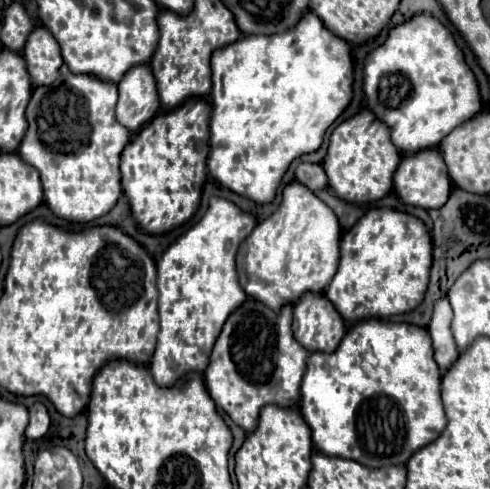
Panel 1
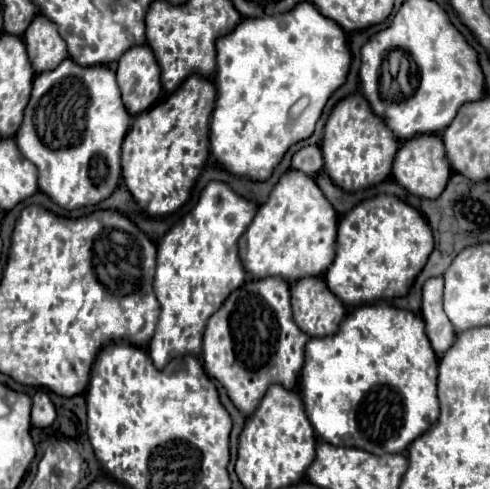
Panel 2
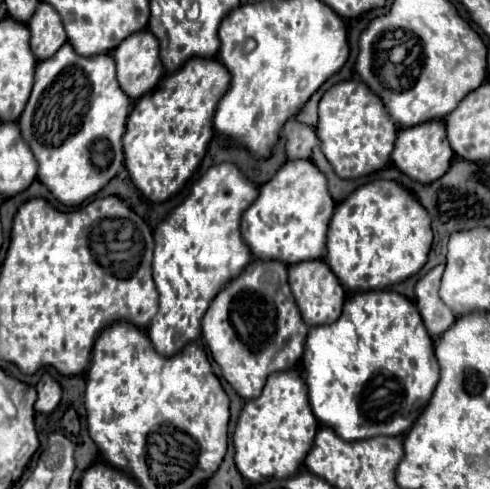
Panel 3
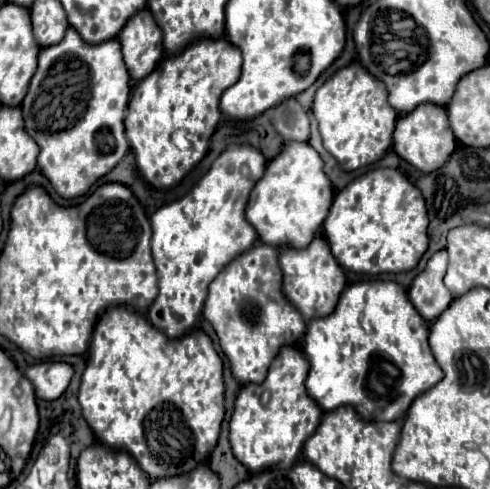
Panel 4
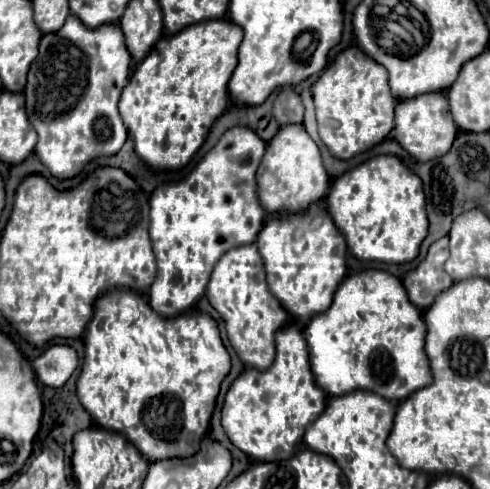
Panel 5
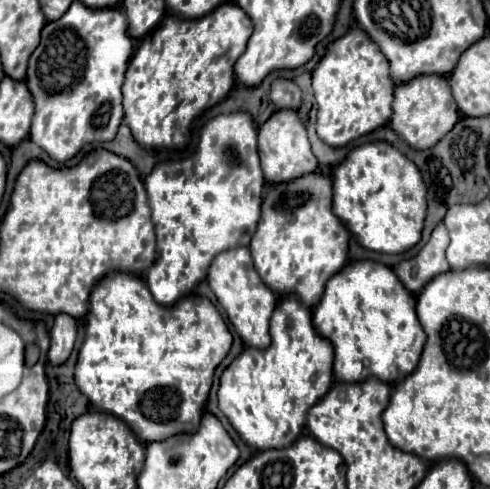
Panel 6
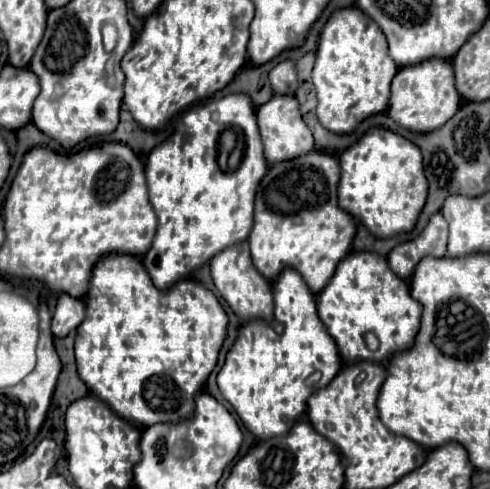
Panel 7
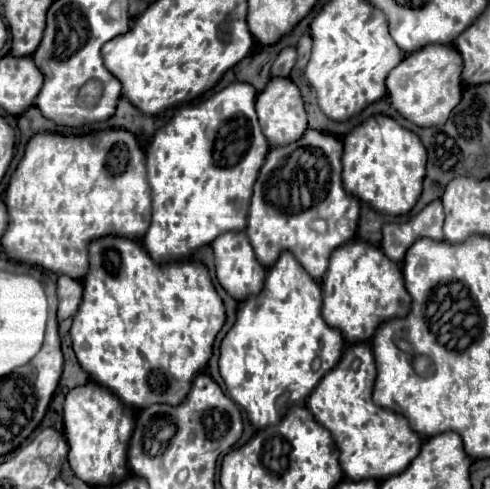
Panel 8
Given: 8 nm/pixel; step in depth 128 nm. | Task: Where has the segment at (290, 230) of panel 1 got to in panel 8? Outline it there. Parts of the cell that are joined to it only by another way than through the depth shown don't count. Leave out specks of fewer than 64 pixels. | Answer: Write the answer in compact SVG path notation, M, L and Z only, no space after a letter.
M272 76L270 82L266 84L266 88L256 98L256 112L258 112L260 126L262 126L264 136L268 138L270 146L284 146L284 144L298 140L308 126L308 118L306 118L300 90L290 78Z

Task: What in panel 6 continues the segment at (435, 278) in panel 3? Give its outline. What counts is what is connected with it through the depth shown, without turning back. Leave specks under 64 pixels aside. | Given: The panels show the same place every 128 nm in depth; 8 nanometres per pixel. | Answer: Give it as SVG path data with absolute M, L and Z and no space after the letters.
M440 222L434 228L430 240L422 246L422 250L416 256L402 260L400 264L394 266L394 272L400 278L400 282L406 286L406 290L418 294L430 278L450 270L446 256L444 256L448 242L450 242L448 232L446 232L444 224Z

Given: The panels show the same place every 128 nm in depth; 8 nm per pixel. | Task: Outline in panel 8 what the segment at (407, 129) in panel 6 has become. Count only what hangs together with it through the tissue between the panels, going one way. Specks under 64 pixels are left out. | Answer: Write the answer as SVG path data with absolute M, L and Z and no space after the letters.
M428 44L428 48L420 48L416 56L404 56L402 62L388 74L386 88L388 98L392 98L392 106L410 122L418 126L442 126L452 108L460 102L462 94L462 74L464 62L460 52L456 52L450 44Z

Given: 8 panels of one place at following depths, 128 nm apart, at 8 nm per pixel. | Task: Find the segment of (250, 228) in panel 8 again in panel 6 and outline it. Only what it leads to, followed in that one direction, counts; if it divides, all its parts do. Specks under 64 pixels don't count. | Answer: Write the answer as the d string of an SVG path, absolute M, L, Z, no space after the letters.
M316 172L316 176L300 176L288 184L266 184L262 200L262 216L250 242L256 272L268 288L284 296L296 292L300 300L314 308L326 282L348 260L350 232L332 214L332 178Z

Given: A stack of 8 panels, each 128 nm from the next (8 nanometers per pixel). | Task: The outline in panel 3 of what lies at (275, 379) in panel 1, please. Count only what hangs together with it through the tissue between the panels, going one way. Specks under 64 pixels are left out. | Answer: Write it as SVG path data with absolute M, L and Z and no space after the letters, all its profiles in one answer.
M250 262L210 302L202 318L202 336L222 368L222 376L242 398L258 398L266 376L294 368L304 352L308 326L288 288L284 264Z

